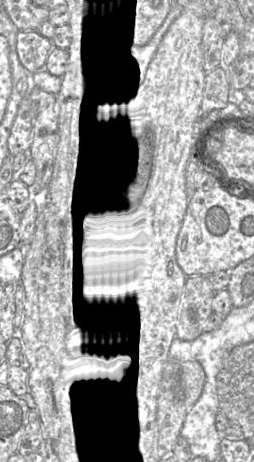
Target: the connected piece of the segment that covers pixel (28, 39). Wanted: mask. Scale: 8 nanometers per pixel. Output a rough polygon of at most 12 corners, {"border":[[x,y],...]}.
{"border":[[37,31],[17,34],[19,60],[32,74],[45,68],[51,40]]}

